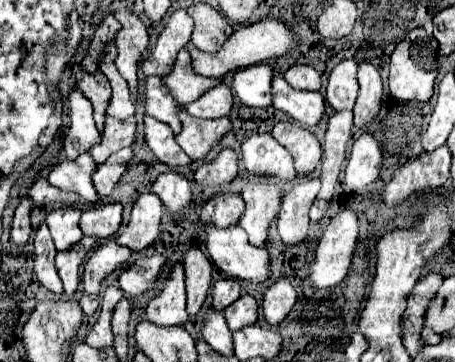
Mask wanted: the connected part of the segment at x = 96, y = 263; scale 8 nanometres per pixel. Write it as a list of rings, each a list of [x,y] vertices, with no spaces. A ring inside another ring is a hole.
[[[108,240],[106,244],[88,252],[88,260],[84,266],[84,276],[82,276],[84,292],[80,298],[80,306],[86,316],[92,316],[96,308],[100,306],[98,294],[100,294],[100,282],[104,280],[104,276],[116,270],[116,266],[126,264],[130,260],[130,254],[132,250],[116,244],[114,240]]]

